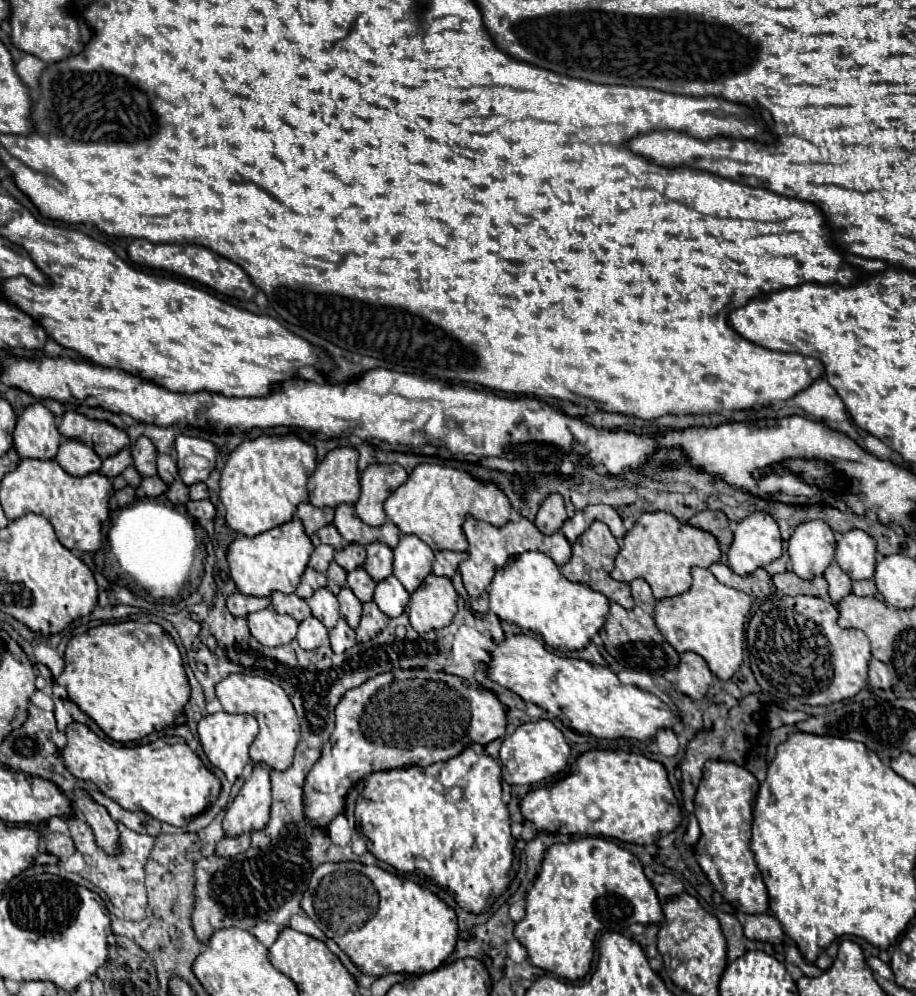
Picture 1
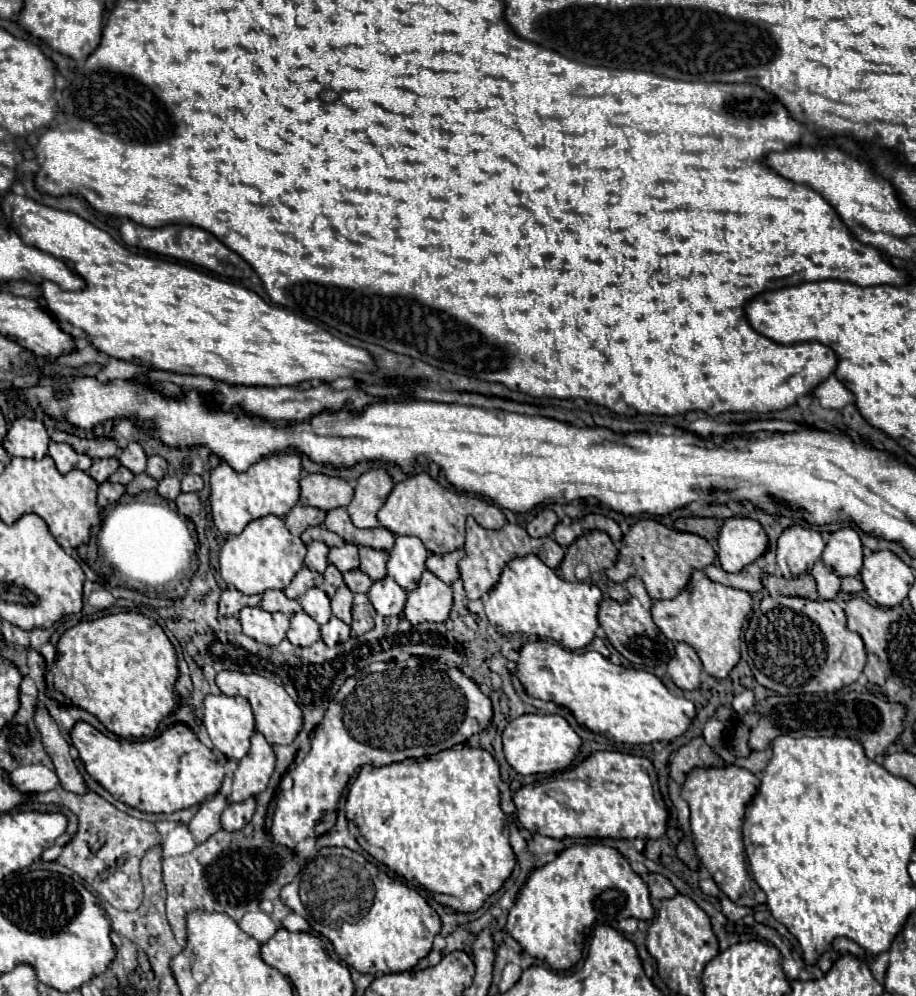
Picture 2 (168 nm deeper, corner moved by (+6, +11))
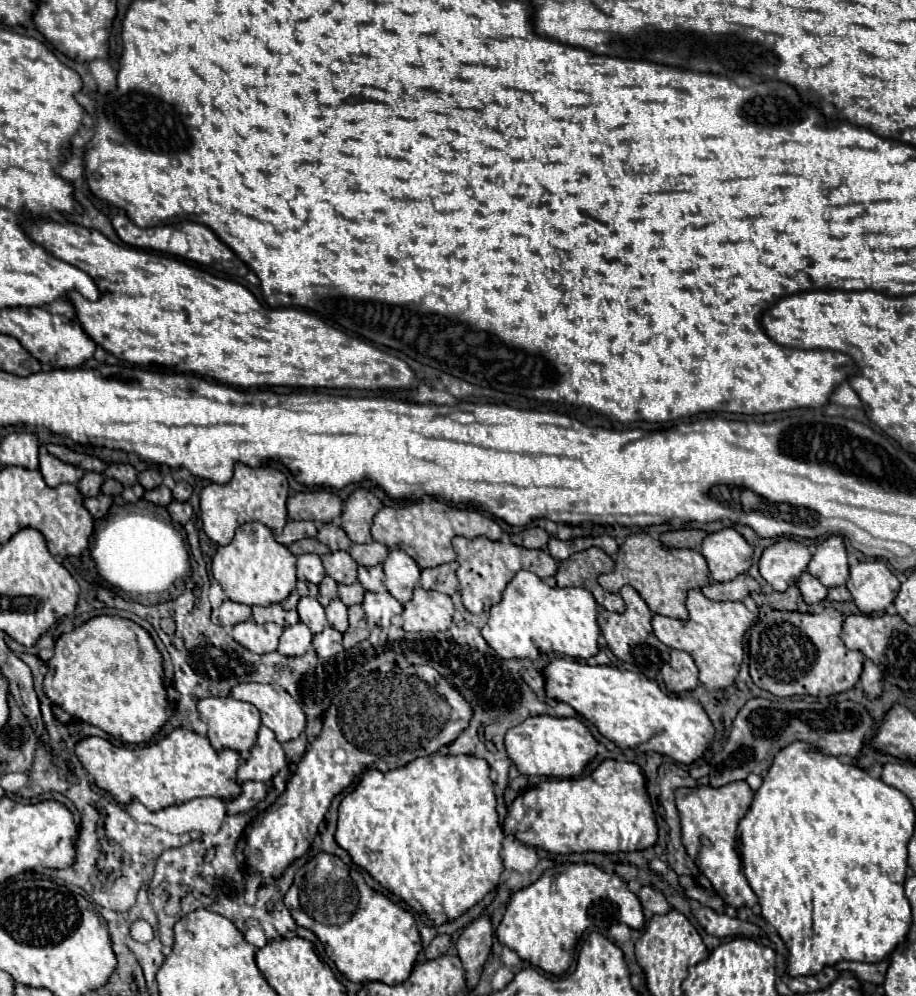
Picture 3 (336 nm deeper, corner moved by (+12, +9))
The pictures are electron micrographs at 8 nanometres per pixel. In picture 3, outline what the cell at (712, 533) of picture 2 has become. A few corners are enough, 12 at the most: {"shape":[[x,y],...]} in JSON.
{"shape":[[672,530],[660,536],[668,548],[700,550],[704,530]]}

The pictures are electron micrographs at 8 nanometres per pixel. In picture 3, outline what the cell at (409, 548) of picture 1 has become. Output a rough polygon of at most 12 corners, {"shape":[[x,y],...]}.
{"shape":[[396,548],[384,562],[384,586],[402,604],[420,580],[412,556]]}

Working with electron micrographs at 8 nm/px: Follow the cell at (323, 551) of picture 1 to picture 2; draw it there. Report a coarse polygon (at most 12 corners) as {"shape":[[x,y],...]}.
{"shape":[[312,542],[306,554],[306,566],[324,572],[328,566],[328,546]]}

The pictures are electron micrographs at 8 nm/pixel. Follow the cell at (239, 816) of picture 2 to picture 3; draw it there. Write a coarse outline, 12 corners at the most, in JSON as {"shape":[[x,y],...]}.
{"shape":[[260,782],[242,784],[236,798],[226,800],[226,814],[248,812],[268,788]]}

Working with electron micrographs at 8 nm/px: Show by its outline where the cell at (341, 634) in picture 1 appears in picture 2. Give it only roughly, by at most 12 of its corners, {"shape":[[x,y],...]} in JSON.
{"shape":[[332,616],[322,640],[332,648],[350,638],[350,626]]}

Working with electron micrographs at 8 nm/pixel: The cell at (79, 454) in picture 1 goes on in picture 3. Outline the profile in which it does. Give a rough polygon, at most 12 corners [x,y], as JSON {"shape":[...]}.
{"shape":[[40,452],[40,472],[48,486],[78,484],[84,470],[50,452]]}

